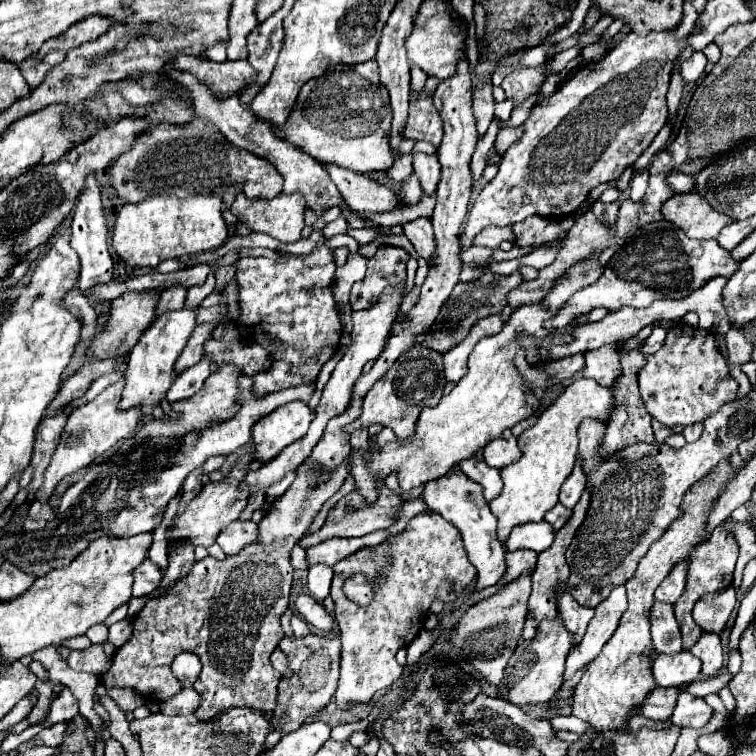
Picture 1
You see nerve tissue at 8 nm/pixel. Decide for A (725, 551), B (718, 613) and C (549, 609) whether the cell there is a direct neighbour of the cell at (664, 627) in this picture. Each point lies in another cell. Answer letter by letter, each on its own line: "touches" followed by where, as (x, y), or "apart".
A: touches (679, 627)
B: apart
C: apart

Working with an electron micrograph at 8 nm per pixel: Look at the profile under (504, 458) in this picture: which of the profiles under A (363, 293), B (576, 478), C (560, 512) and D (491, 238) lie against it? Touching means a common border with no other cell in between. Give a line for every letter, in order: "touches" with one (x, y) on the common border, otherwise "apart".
A: apart
B: apart
C: apart
D: apart

